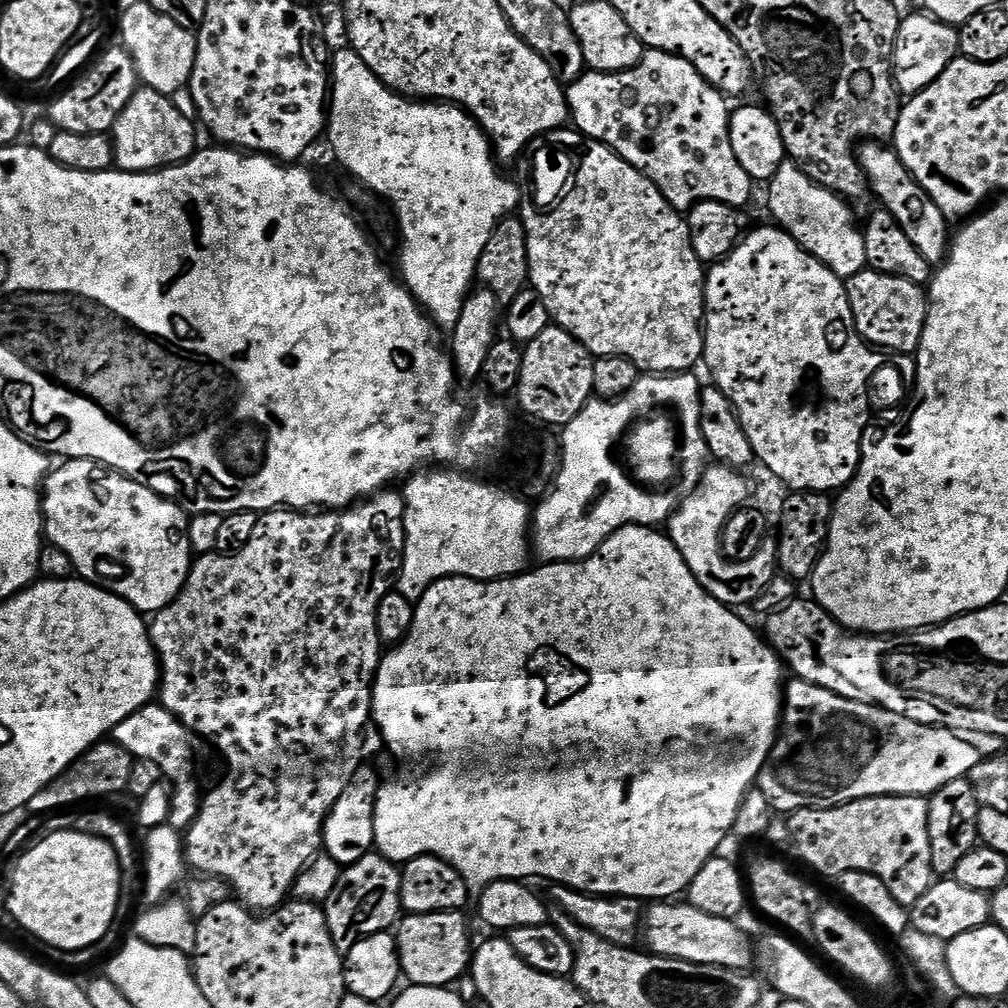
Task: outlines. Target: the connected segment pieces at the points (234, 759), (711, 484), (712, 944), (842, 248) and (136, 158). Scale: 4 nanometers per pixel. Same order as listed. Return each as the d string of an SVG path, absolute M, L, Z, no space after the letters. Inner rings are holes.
M385 490L377 492L374 496L369 496L366 500L361 500L352 505L350 508L341 508L339 510L324 510L319 514L305 514L300 510L273 510L263 513L260 516L258 526L254 526L254 534L250 538L245 548L238 550L236 556L222 556L211 554L212 556L197 555L192 562L192 569L172 604L167 604L161 612L155 613L150 620L150 635L152 645L156 647L156 655L160 658L160 687L158 689L158 703L170 714L174 714L191 732L196 733L197 737L209 740L216 747L216 752L220 755L220 760L224 763L224 773L220 776L220 781L212 789L203 793L200 801L200 807L196 814L196 820L186 831L186 839L183 841L184 855L186 864L189 869L193 868L201 877L212 877L223 880L234 893L235 899L243 904L245 908L256 914L271 912L273 908L280 907L289 899L293 891L296 879L302 874L306 867L315 859L321 851L324 842L324 819L328 816L328 811L342 798L342 790L354 778L354 774L365 763L364 760L364 727L370 724L372 720L372 684L376 681L376 672L380 668L382 659L382 641L378 634L378 602L390 591L393 591L394 581L397 579L400 563L404 561L404 498L399 491Z
M723 466L705 468L700 485L685 495L680 507L672 513L671 520L666 524L667 536L674 542L678 554L682 554L699 585L716 601L731 608L742 608L744 604L755 603L779 569L777 546L770 538L765 540L758 553L746 562L735 563L724 557L720 545L724 527L738 509L745 507L744 495L747 497L750 492L750 480L744 475L743 471Z
M652 902L642 912L642 940L645 940L647 951L653 956L665 956L671 960L682 962L694 962L695 964L709 964L719 968L735 968L737 970L751 969L752 958L750 956L750 944L748 936L740 932L739 923L736 920L726 918L714 918L710 914L702 914L687 902Z
M784 162L777 167L772 179L767 181L768 208L777 225L793 238L814 258L834 270L847 282L854 274L868 268L866 242L861 225L852 217L853 205L844 197L834 194L814 182L796 164Z
M137 87L126 110L122 110L118 122L110 133L112 148L116 152L115 167L121 172L154 172L162 168L170 168L173 164L186 162L198 150L195 127L197 128L197 125L194 121L186 118L174 106L171 96L164 96L153 88Z

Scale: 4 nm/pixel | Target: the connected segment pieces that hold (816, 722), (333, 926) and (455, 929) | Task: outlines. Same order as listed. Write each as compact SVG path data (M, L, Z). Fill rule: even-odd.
M795 678L787 681L784 689L784 706L780 718L780 734L776 737L776 744L772 747L772 752L768 755L767 762L760 771L762 777L762 789L766 796L766 802L777 813L791 814L802 810L803 808L833 808L840 803L854 802L862 798L874 798L875 796L922 796L931 798L940 788L946 786L948 782L954 782L956 779L968 778L974 766L977 766L982 759L982 753L975 748L971 739L963 735L954 733L948 728L935 728L929 724L919 724L902 714L894 714L885 708L879 708L866 702L858 702L850 698L842 698L822 686L814 686L805 680Z
M375 850L367 852L365 856L358 858L358 862L347 865L341 871L333 892L322 904L328 933L339 952L346 954L358 942L362 942L362 938L389 931L401 919L400 873L401 869L397 865Z
M463 911L408 914L399 921L394 935L400 951L400 971L409 985L446 988L455 985L469 971L474 948L471 943L468 945L464 915Z

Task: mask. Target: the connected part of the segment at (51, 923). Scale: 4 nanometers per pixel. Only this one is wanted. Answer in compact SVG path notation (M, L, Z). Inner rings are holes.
M59 832L37 839L34 850L15 861L12 872L12 893L8 896L8 912L44 944L60 948L61 953L80 952L83 948L97 947L100 939L112 928L122 897L120 863L114 850L102 838L90 834Z

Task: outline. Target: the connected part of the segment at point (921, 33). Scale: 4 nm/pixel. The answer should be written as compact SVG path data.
M916 10L913 16L905 15L900 22L898 38L894 42L892 55L892 77L896 79L896 89L901 97L917 96L930 82L934 82L950 66L952 60L960 56L960 34L953 25L936 20L933 16Z

